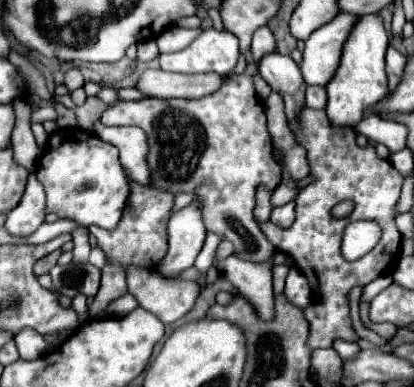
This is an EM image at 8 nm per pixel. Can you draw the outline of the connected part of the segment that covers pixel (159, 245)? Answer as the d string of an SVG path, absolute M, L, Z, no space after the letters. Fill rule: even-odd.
M136 182L130 184L132 192L128 198L128 206L124 210L124 216L120 224L114 230L102 230L98 226L90 226L90 234L96 238L98 246L106 252L110 264L101 270L100 288L89 306L89 315L92 318L100 316L113 300L128 292L124 266L144 266L144 268L156 268L156 264L164 258L168 248L168 220L170 220L170 208L174 204L174 194L156 190L152 186L140 186Z

